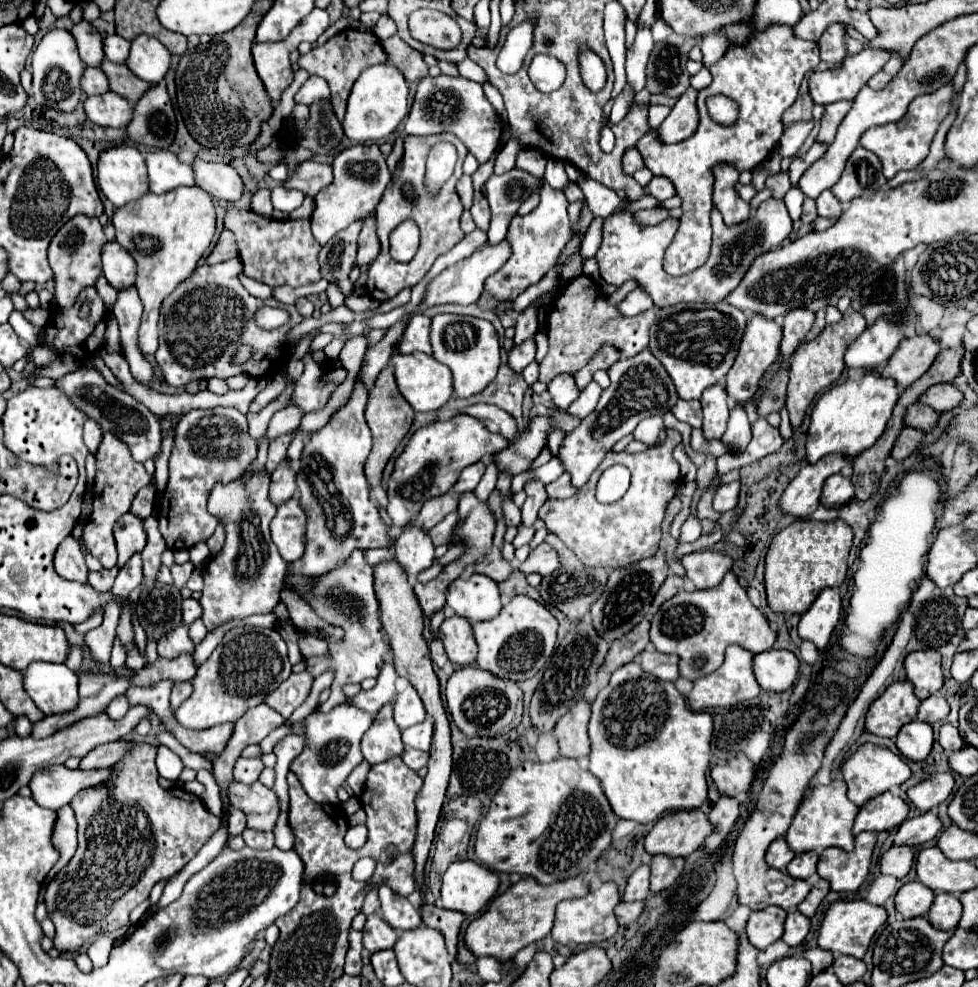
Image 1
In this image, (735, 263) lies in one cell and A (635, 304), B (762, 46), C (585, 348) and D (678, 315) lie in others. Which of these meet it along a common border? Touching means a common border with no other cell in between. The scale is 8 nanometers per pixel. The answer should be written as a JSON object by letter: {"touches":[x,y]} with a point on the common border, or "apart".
{"A":{"touches":[649,296]},"B":{"touches":[672,241]},"C":{"touches":[631,279]},"D":{"touches":[690,302]}}

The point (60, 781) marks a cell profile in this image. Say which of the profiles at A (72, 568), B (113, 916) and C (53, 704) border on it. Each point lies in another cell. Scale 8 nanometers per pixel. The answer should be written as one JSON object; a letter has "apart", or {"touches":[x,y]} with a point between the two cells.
{"A":"apart","B":{"touches":[91,787]},"C":"apart"}

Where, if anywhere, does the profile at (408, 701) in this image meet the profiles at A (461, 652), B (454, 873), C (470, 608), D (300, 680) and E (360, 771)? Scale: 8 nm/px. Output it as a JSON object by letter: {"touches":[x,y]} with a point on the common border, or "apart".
{"A":"apart","B":"apart","C":"apart","D":"apart","E":"apart"}

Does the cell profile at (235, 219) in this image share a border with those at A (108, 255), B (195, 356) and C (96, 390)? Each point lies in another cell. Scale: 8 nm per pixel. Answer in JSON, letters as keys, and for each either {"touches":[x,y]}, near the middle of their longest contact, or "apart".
{"A":"apart","B":{"touches":[241,262]},"C":"apart"}

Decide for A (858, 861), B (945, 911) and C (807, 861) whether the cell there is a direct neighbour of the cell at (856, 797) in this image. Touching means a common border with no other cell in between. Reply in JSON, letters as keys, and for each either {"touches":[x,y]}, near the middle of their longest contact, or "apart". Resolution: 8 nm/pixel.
{"A":"apart","B":"apart","C":"apart"}

